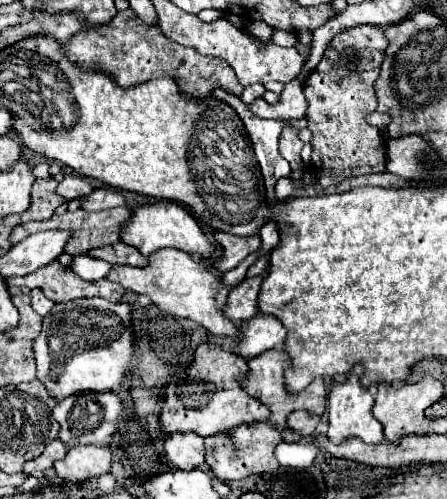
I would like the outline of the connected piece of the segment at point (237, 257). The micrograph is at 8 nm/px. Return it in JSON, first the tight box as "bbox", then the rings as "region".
{"bbox":[214,230,260,272],"region":[[[222,230],[214,232],[216,242],[224,248],[224,256],[214,264],[216,270],[220,272],[228,272],[232,268],[236,268],[248,254],[256,252],[260,248],[260,236],[234,236]]]}

